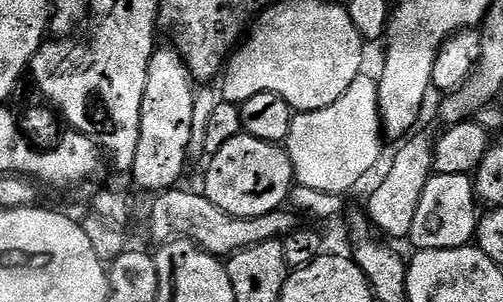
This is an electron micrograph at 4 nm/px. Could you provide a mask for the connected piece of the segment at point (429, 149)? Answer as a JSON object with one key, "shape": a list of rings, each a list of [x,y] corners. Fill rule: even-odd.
{"shape":[[[414,134],[400,144],[401,148],[393,155],[393,164],[389,172],[381,179],[381,184],[369,195],[367,214],[370,224],[378,232],[397,239],[408,236],[411,221],[415,219],[415,209],[419,207],[419,197],[423,197],[423,189],[427,185],[433,170],[433,145],[434,140],[425,135]],[[405,143],[405,144],[404,144]],[[378,227],[378,228],[377,228]]]}

